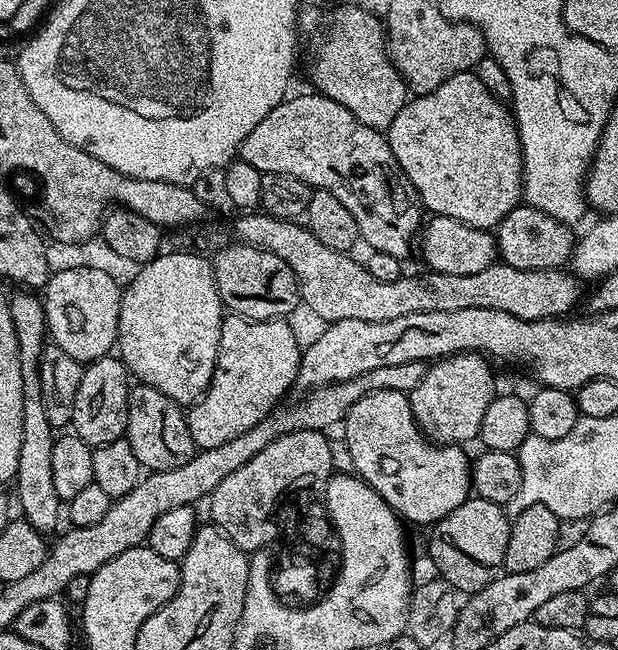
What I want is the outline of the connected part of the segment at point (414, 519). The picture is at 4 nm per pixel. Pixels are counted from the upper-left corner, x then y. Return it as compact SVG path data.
M378 390L358 398L344 415L343 428L342 438L350 450L355 475L366 481L401 521L431 526L470 499L470 456L455 444L432 443L416 425L405 393Z

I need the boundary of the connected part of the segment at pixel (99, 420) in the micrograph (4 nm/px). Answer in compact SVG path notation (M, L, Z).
M109 354L91 361L82 374L82 382L78 385L78 394L74 397L74 414L72 415L71 431L85 440L86 443L99 446L121 439L126 430L126 414L128 413L128 394L130 391L130 373L123 360Z

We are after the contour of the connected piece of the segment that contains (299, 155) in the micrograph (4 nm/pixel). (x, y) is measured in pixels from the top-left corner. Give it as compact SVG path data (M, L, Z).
M308 90L305 96L289 95L240 144L239 159L250 162L261 174L273 172L286 174L306 182L312 189L324 188L350 214L354 214L354 222L358 222L360 240L369 244L372 252L394 254L401 262L407 261L407 256L414 252L414 245L418 240L418 233L422 228L422 205L420 195L414 190L410 178L398 166L398 158L388 145L387 135L381 129L366 126L366 122L358 122L346 106L338 106L329 96L322 96L315 91Z

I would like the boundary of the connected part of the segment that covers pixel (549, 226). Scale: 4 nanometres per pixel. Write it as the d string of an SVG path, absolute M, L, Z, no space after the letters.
M527 202L521 203L495 229L496 250L499 259L518 270L535 268L564 268L571 261L572 249L576 247L577 237L572 236L573 229L558 218L550 218L537 208L531 208Z

